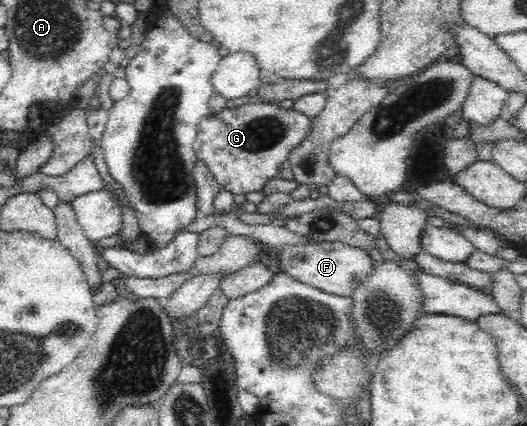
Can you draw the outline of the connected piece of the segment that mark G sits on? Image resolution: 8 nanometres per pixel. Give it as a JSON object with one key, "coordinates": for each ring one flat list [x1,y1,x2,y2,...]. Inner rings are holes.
{"coordinates":[[251,101,239,107,226,107,217,113,209,112,198,124,197,140,194,145,198,160,203,160,223,189,232,194,259,192,265,182,278,176,277,166,285,165,287,156,308,136,312,119,293,108]]}

